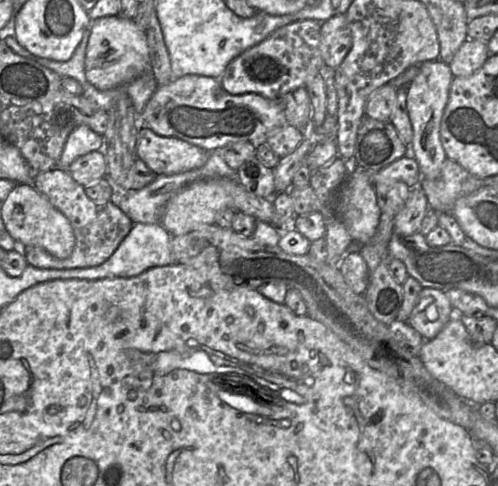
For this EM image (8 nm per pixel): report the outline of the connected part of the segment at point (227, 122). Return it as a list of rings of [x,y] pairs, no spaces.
[[[193,74],[175,78],[167,85],[158,86],[140,114],[140,127],[147,127],[161,136],[177,137],[208,152],[222,149],[234,142],[265,143],[271,134],[285,124],[287,123],[282,103],[257,93],[232,95],[223,89],[218,79]]]

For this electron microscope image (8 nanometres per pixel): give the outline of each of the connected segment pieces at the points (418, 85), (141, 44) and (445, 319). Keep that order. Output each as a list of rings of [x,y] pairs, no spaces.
[[[441,60],[425,62],[419,66],[415,77],[406,88],[407,111],[413,131],[410,154],[419,165],[421,178],[437,178],[443,162],[447,159],[440,140],[440,124],[453,78],[449,65]]]
[[[118,16],[98,18],[91,22],[91,34],[85,54],[85,76],[100,91],[124,87],[151,70],[146,32],[134,20]]]
[[[423,288],[407,323],[425,340],[431,340],[439,334],[455,313],[445,292]]]

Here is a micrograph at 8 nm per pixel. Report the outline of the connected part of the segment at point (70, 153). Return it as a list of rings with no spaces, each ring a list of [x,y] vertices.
[[[80,125],[67,137],[56,168],[67,169],[75,159],[92,151],[99,151],[102,145],[103,136],[86,125]]]

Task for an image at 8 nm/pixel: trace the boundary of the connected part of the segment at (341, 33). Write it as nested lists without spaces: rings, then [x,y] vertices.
[[[345,14],[333,16],[321,23],[320,43],[325,67],[333,71],[352,47],[352,34]]]

